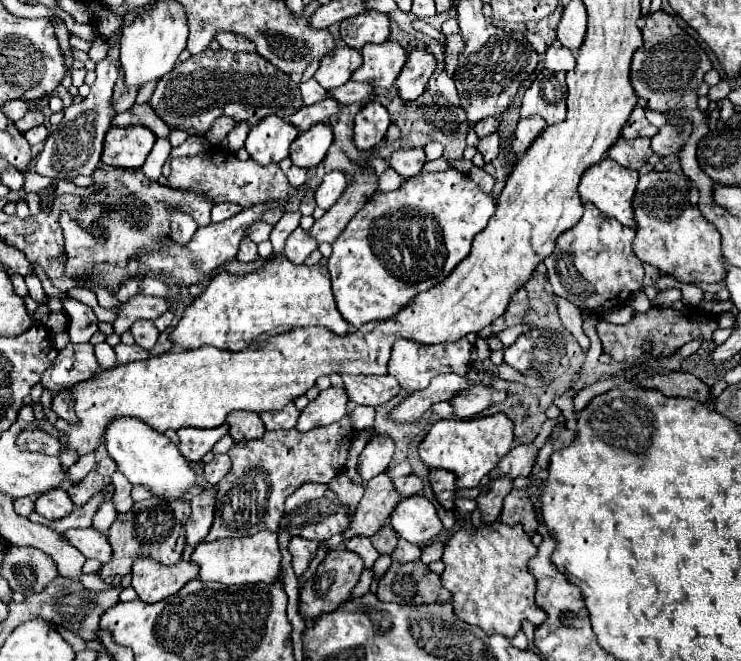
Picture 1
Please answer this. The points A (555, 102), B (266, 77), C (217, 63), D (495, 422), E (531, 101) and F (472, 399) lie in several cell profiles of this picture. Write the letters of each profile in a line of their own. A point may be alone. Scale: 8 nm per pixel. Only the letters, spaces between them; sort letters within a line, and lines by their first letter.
A E
B C
D
F

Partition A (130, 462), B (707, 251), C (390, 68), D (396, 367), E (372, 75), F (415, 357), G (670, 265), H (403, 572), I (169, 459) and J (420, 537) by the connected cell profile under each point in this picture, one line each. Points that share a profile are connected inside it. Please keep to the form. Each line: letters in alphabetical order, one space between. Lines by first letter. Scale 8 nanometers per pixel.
A I
B G
C E
D F
H
J

